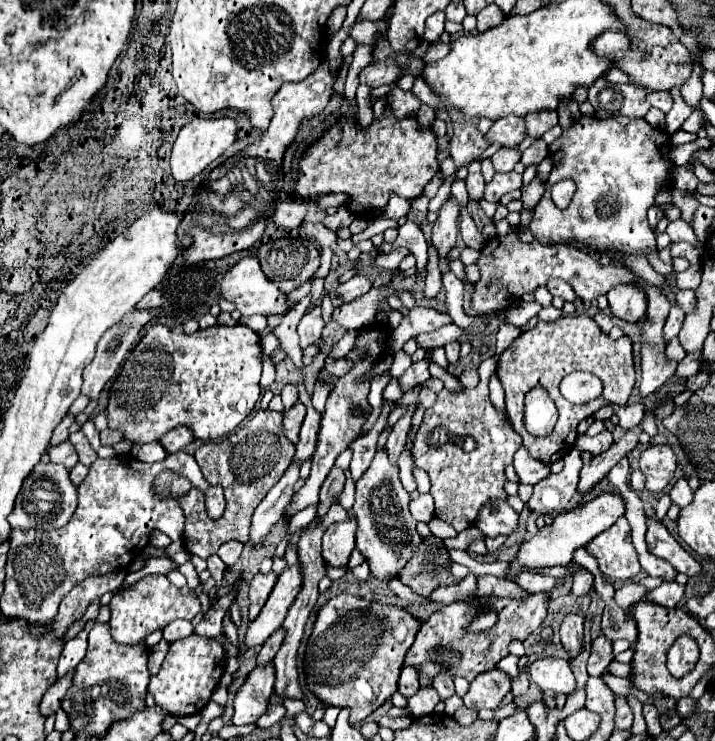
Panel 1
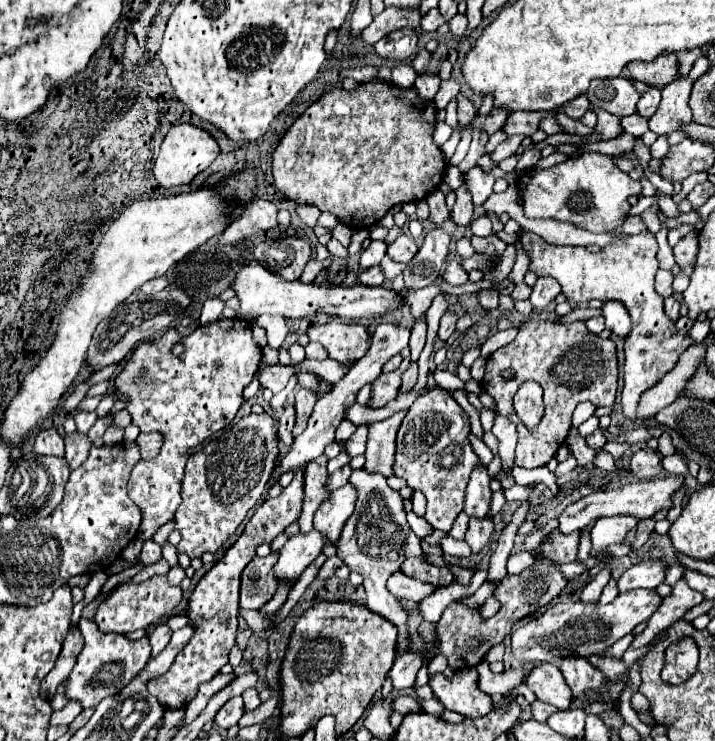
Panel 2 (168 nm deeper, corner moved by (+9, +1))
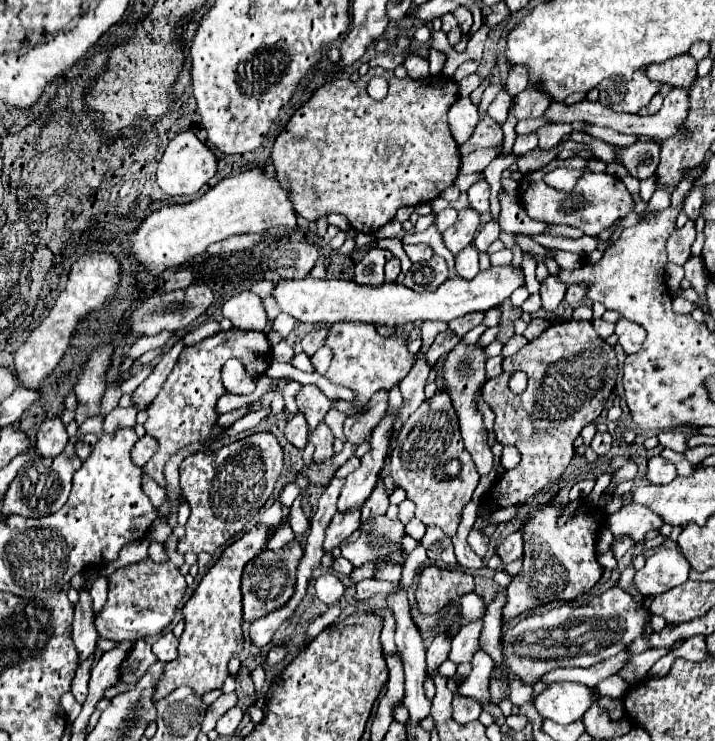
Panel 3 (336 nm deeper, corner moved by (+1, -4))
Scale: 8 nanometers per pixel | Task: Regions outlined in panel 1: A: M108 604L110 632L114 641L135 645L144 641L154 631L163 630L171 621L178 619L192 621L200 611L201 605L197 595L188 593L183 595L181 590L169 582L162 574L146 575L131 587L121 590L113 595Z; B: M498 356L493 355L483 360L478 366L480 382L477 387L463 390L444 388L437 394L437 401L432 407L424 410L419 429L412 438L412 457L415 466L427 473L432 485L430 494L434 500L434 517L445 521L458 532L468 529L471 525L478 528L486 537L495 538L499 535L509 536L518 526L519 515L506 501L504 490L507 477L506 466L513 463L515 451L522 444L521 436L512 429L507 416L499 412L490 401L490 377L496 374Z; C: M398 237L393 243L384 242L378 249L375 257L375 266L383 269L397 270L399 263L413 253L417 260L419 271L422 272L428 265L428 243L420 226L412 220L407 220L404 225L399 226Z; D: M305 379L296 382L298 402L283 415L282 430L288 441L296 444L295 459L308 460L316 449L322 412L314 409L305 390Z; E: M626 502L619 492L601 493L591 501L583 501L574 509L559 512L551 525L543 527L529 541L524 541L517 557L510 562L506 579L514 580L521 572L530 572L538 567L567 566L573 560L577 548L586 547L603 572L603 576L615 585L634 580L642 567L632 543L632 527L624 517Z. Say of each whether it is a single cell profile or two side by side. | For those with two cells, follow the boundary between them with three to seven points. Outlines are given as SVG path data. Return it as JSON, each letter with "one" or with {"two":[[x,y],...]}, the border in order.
{"A":"one","B":{"two":[[505,500],[498,497],[488,499],[479,509],[474,519],[474,524]]},"C":{"two":[[409,252],[405,247],[394,247],[387,253],[379,254]]},"D":{"two":[[298,402],[304,406],[305,414],[300,425],[296,443]]},"E":{"two":[[623,516],[599,532],[586,546]]}}

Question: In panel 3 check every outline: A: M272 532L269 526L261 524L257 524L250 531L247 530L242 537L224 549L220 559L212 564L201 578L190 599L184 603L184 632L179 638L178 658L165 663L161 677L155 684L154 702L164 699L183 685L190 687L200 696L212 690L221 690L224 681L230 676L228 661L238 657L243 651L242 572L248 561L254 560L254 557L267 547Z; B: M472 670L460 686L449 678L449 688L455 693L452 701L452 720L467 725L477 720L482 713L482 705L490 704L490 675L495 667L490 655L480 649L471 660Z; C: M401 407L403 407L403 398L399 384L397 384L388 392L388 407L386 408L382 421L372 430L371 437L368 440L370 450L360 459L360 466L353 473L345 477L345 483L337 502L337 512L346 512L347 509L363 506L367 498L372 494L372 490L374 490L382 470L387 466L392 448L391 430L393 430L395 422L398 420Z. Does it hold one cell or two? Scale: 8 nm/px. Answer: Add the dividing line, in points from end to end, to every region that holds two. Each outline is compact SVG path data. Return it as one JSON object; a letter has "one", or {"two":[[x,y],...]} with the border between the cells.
{"A":"one","B":{"two":[[457,686],[455,692],[458,695],[475,698],[481,706]]},"C":"one"}

